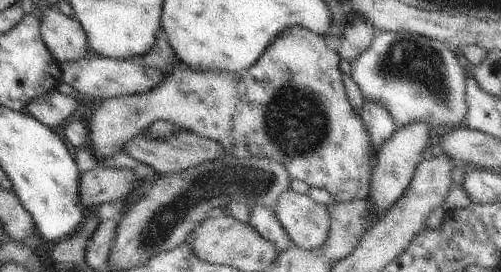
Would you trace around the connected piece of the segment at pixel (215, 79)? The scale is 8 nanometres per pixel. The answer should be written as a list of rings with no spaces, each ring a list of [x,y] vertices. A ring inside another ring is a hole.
[[[293,26],[284,32],[279,33],[277,37],[269,44],[269,47],[263,52],[263,55],[249,69],[240,72],[230,71],[201,71],[201,69],[187,69],[174,67],[164,80],[161,80],[155,87],[144,91],[143,93],[133,94],[130,96],[117,96],[107,98],[102,102],[99,109],[92,116],[88,128],[88,145],[91,154],[101,164],[106,157],[113,157],[117,153],[124,151],[124,145],[139,132],[147,129],[154,121],[167,120],[174,124],[183,126],[185,130],[191,131],[213,141],[217,140],[218,144],[224,147],[227,155],[241,158],[269,158],[276,162],[286,165],[291,179],[301,179],[311,187],[325,188],[337,202],[350,202],[356,199],[363,199],[370,193],[370,181],[372,178],[373,159],[370,149],[370,139],[368,131],[362,124],[362,118],[356,114],[349,104],[349,99],[345,94],[345,85],[339,68],[340,55],[327,46],[325,38],[306,27]]]

